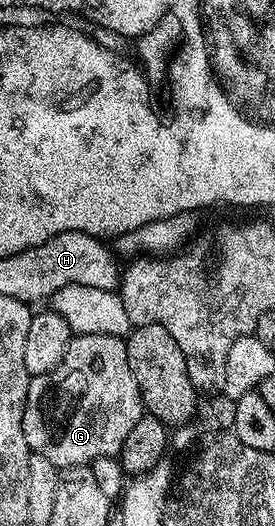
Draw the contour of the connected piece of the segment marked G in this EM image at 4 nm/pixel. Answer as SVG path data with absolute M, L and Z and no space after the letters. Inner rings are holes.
M80 333L72 336L69 347L61 359L61 363L57 363L57 367L53 367L53 371L49 371L45 375L32 377L29 383L29 391L27 392L25 407L23 408L25 443L31 448L32 453L45 455L45 459L49 459L49 463L53 463L60 471L74 465L90 465L93 459L118 457L121 447L125 447L125 438L129 436L129 430L137 423L137 419L143 417L144 412L141 391L137 387L137 379L133 379L133 367L129 367L126 340L122 337L114 337L113 335L85 335L84 333Z

